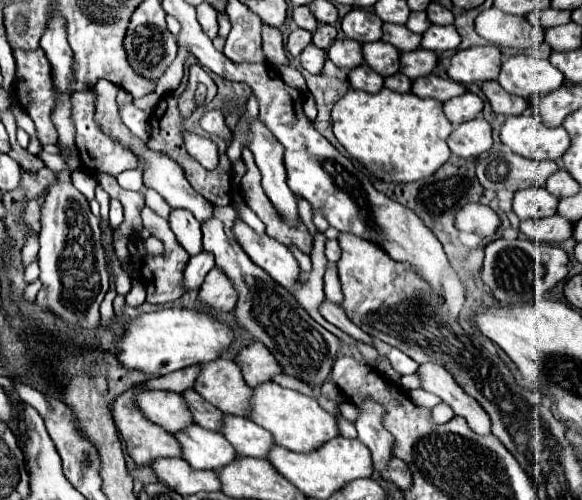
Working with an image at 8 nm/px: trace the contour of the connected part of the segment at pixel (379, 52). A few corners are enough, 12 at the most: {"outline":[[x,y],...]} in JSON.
{"outline":[[387,42],[363,44],[363,58],[377,74],[399,72],[399,50]]}

